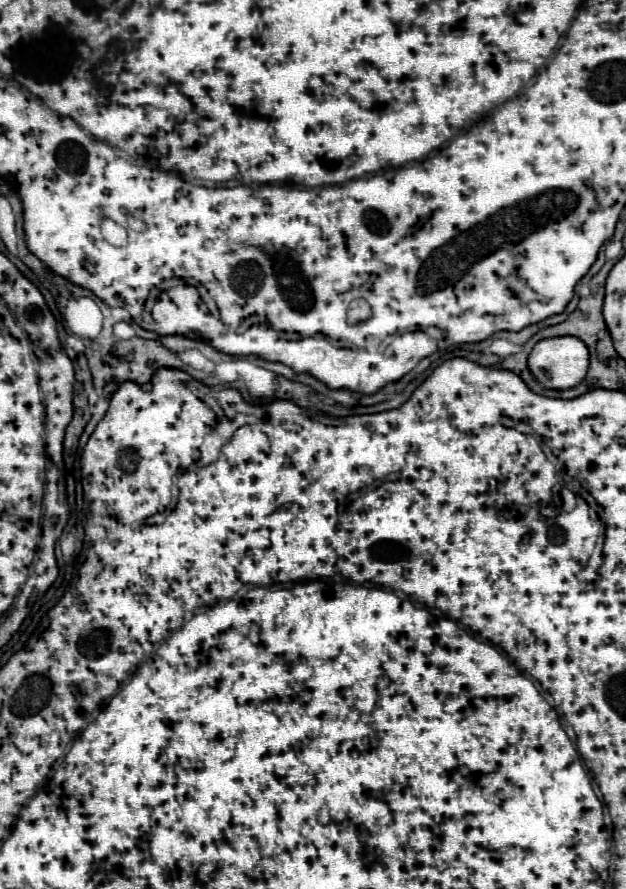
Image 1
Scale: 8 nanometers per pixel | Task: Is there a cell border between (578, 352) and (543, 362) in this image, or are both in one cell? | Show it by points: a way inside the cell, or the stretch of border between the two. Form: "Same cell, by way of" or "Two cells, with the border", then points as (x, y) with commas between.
Same cell, by way of (560, 352)

